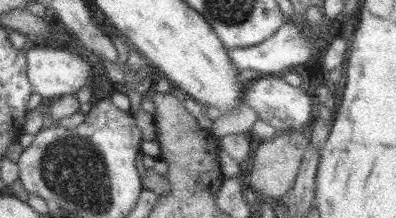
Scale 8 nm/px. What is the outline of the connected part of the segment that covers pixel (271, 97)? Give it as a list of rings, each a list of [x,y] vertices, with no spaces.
[[[277,75],[258,76],[251,82],[244,84],[242,104],[250,107],[257,116],[258,120],[262,120],[272,126],[274,129],[282,130],[298,130],[304,127],[304,123],[310,120],[310,98],[308,96],[308,88],[305,86],[290,86],[282,77]]]

